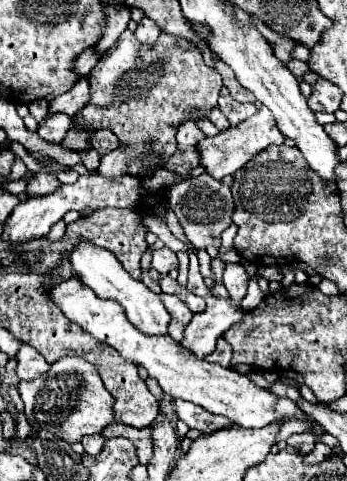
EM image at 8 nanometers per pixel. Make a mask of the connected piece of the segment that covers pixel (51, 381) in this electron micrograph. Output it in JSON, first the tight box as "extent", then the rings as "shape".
{"extent":[17,357,117,443],"shape":[[[63,357],[55,361],[45,375],[33,381],[21,381],[17,387],[31,427],[43,427],[53,435],[63,437],[67,443],[101,433],[111,421],[117,421],[113,409],[115,397],[105,389],[97,367],[83,357]]]}

